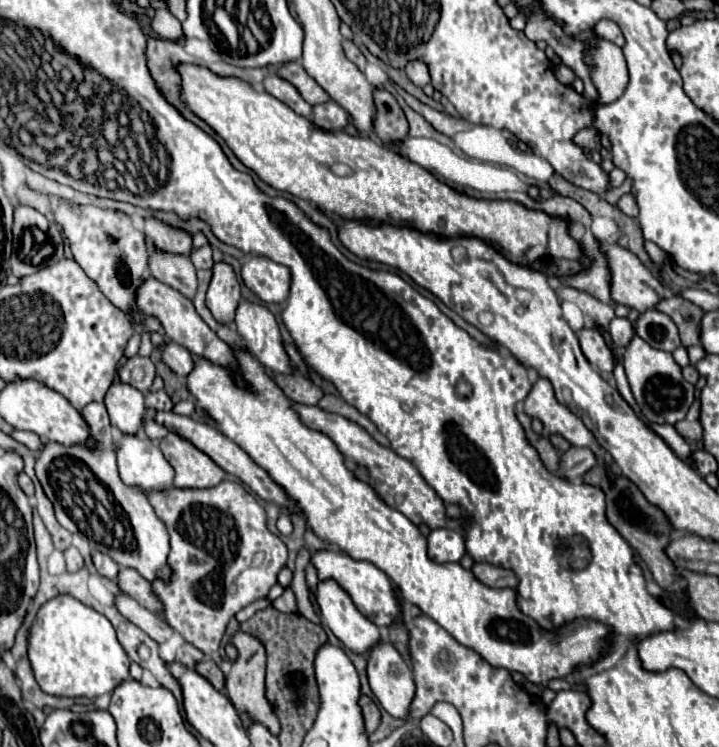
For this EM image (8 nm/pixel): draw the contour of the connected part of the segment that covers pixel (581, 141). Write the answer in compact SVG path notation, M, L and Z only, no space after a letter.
M587 128L577 132L573 140L582 148L591 150L594 145L597 145L599 134L594 129Z

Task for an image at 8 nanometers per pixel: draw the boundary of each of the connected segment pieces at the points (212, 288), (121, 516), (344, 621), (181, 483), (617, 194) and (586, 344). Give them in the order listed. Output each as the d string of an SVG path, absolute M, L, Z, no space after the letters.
M225 261L213 263L213 277L205 295L205 303L219 323L229 325L233 311L241 301L241 287L233 267Z
M89 403L81 409L81 415L89 425L95 447L65 447L55 441L47 441L43 443L35 463L37 479L43 487L43 493L53 503L57 521L71 533L85 537L91 549L109 553L115 563L121 567L137 569L147 581L153 581L155 575L167 579L169 567L165 567L165 559L169 553L169 535L149 505L147 495L139 487L125 485L117 473L113 431L105 405Z
M319 581L313 595L321 609L323 623L353 653L369 651L381 639L379 629L359 613L347 591L341 589L337 581Z
M169 433L165 439L161 439L159 449L175 471L173 487L209 489L219 485L227 475L217 463L213 463L213 459L175 433Z
M629 177L626 178L625 182L621 187L613 188L605 193L605 199L612 205L617 204L618 200L626 193L631 191L632 181Z
M583 327L577 331L577 339L579 339L583 355L599 373L611 373L613 371L613 365L615 365L613 353L605 345L605 341L597 329Z

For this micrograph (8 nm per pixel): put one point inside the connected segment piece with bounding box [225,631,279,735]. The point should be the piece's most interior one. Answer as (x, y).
(245, 685)

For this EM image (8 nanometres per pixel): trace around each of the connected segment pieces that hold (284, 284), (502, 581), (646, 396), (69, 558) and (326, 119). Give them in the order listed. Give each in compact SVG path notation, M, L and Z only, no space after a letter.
M263 255L249 257L241 267L245 285L265 303L285 303L291 287L291 271Z
M477 563L473 565L473 575L489 585L489 587L517 587L519 579L517 575L511 571L511 569L503 569L503 567L497 567L497 565L491 565L491 563Z
M635 333L633 339L629 341L629 345L625 347L623 365L625 365L625 373L629 379L631 391L635 395L635 401L647 421L675 425L677 421L681 421L687 415L687 411L695 399L695 387L683 379L681 367L677 365L677 361L673 359L671 353L653 349L647 341L643 341Z
M69 547L63 551L63 557L65 557L65 565L67 565L67 571L77 571L83 567L83 557L79 555L79 551L75 547Z
M335 101L313 105L313 113L309 115L309 121L315 123L321 129L343 129L349 123L349 117L343 107L339 107Z

